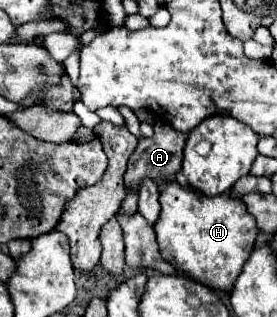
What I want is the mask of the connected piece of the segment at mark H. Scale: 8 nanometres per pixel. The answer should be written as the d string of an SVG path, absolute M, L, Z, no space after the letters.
M164 181L158 185L160 191L160 215L158 221L154 223L154 231L158 235L158 245L162 257L176 269L182 271L184 275L212 287L224 293L230 293L234 287L236 277L240 275L244 263L248 261L254 243L258 239L260 229L256 227L256 219L246 211L246 205L242 199L232 199L232 195L216 195L216 197L206 197L200 195L192 187L182 187L178 181Z

